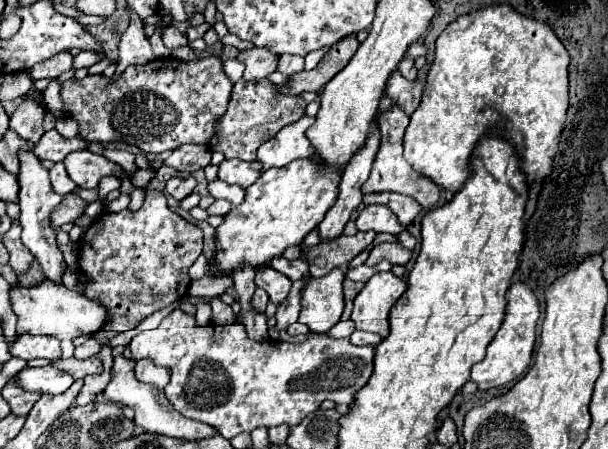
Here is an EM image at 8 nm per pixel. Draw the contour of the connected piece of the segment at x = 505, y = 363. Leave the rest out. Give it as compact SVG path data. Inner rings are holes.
M521 281L511 285L511 289L507 291L507 301L509 303L507 303L505 321L501 329L497 331L495 339L489 343L485 359L471 367L471 381L475 381L479 389L491 389L491 387L499 387L509 381L515 381L531 363L531 355L533 355L535 339L537 339L535 327L539 319L539 301L533 289Z

